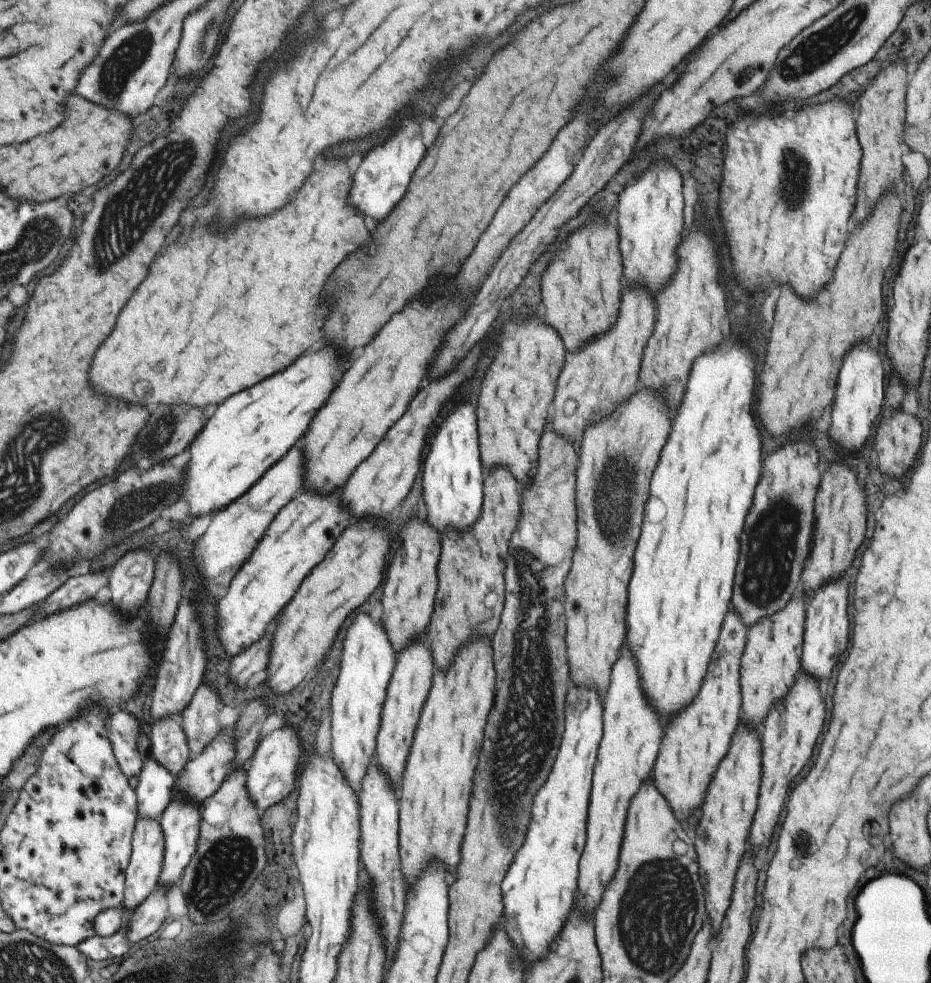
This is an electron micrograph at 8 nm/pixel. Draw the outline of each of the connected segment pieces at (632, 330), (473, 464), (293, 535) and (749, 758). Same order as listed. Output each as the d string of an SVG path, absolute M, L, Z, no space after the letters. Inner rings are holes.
M639 287L625 290L621 296L619 316L615 326L595 337L579 354L565 354L565 364L557 378L555 398L551 402L551 416L547 428L568 439L575 450L582 440L583 431L592 423L598 423L608 413L612 413L616 405L627 400L639 387L637 372L647 339L654 326L655 304L653 296Z
M457 404L437 428L429 442L429 454L423 464L423 504L425 522L441 537L448 529L458 533L472 528L482 507L482 482L485 472L479 464L479 446L475 430L475 414L469 404Z
M337 490L327 496L301 492L279 510L253 554L229 582L229 592L217 604L217 638L229 656L235 656L241 646L249 646L263 636L267 624L291 600L307 572L323 560L349 520L351 514L339 504Z
M741 723L741 730L733 734L731 746L727 756L721 760L717 772L711 778L707 788L705 802L701 806L701 818L693 832L693 846L697 852L699 864L699 880L703 886L705 896L705 912L711 920L711 932L719 932L719 924L729 908L731 884L735 878L735 870L739 866L741 856L745 854L747 830L755 812L755 798L761 778L759 731L757 734L745 732L745 725Z

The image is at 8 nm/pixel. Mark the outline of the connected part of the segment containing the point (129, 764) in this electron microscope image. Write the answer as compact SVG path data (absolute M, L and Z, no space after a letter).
M119 710L111 714L104 725L113 756L121 772L127 778L131 775L137 776L143 763L136 747L140 737L138 720L131 713Z

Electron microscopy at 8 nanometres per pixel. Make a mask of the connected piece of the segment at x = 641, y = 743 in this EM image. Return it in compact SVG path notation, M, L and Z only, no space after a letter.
M623 646L619 660L611 668L609 690L603 702L603 736L597 748L597 760L591 780L591 796L587 808L587 840L579 858L575 908L587 912L587 916L593 916L603 888L609 884L617 868L617 852L625 824L625 810L631 796L639 790L639 784L651 774L661 740L659 718L653 714L645 698L641 696L637 680L639 678L635 662L629 650Z

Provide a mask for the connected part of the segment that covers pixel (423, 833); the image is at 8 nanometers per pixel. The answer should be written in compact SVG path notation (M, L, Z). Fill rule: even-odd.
M483 633L472 638L471 644L455 654L445 674L433 676L398 786L398 848L405 888L431 860L439 860L451 876L459 862L471 776L483 740L483 726L493 704L495 680L491 636Z

